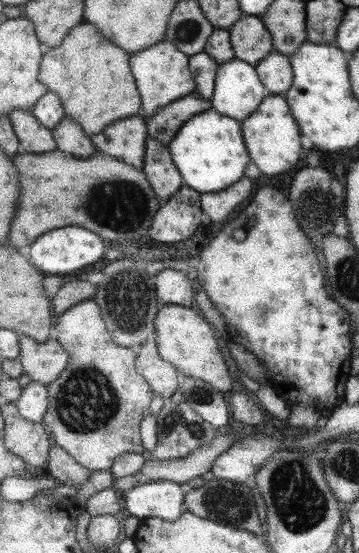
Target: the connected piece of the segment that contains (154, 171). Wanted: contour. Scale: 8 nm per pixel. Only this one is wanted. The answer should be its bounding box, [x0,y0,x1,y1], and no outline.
[143,136,182,201]

